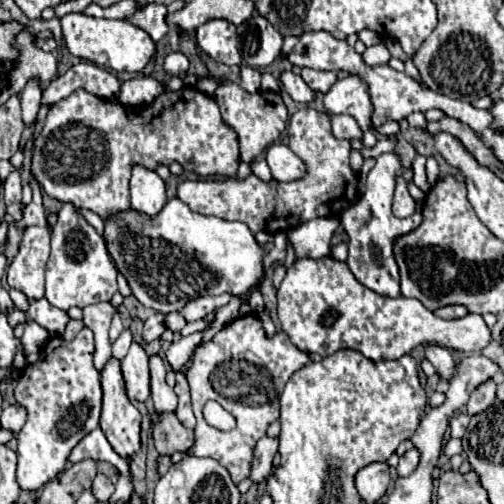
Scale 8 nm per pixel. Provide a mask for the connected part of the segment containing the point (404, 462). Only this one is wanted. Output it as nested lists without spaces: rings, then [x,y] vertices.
[[[416,448],[408,450],[408,452],[400,458],[400,464],[398,464],[398,474],[400,474],[400,476],[410,476],[410,474],[416,470],[418,462],[420,462],[420,452],[418,452]]]

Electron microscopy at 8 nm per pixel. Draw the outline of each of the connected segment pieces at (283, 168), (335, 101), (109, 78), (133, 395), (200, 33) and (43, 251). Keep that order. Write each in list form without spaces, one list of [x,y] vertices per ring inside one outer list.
[[[272,144],[266,150],[266,162],[278,182],[294,182],[306,176],[306,164],[286,144]]]
[[[350,74],[340,78],[324,96],[324,106],[330,114],[350,114],[364,132],[364,144],[374,146],[377,138],[370,132],[372,126],[372,98],[368,94],[368,84],[358,76]]]
[[[80,62],[74,64],[64,76],[52,80],[46,86],[42,94],[42,104],[52,106],[78,88],[84,88],[102,98],[118,98],[118,78],[114,74],[92,62]]]
[[[132,344],[126,358],[122,360],[122,374],[126,382],[126,392],[130,400],[146,402],[150,398],[150,372],[148,372],[148,354],[142,344]]]
[[[208,20],[196,30],[196,40],[214,62],[240,66],[242,58],[236,48],[236,26],[228,20]]]
[[[38,226],[24,228],[18,252],[8,266],[8,284],[24,292],[28,298],[42,298],[48,256],[50,256],[48,230]]]

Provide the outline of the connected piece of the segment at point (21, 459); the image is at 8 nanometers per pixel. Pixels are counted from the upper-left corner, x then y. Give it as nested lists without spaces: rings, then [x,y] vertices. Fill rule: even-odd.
[[[84,328],[74,340],[54,336],[44,348],[40,362],[22,368],[14,396],[28,412],[24,428],[16,434],[18,440],[18,484],[22,490],[38,490],[66,466],[70,450],[92,430],[98,428],[102,410],[100,372],[92,362],[94,334]]]

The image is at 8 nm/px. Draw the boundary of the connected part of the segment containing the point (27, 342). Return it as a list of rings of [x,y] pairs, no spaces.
[[[32,320],[26,324],[24,328],[24,336],[22,336],[22,346],[24,346],[24,352],[30,354],[30,352],[38,352],[46,340],[48,340],[48,332],[40,326],[40,324],[34,324]]]

